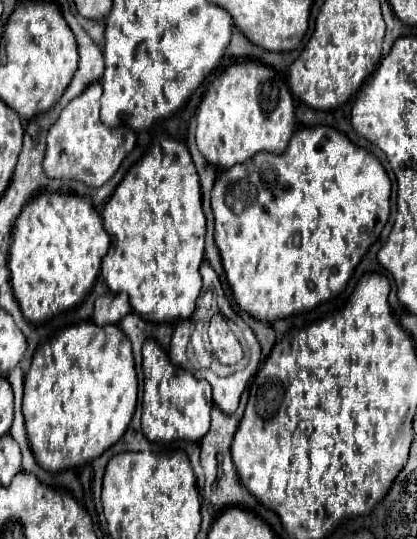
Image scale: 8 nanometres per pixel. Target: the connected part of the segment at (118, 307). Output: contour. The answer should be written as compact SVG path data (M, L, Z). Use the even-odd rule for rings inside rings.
M104 293L94 303L94 323L116 325L126 313L130 313L130 299L126 293Z

